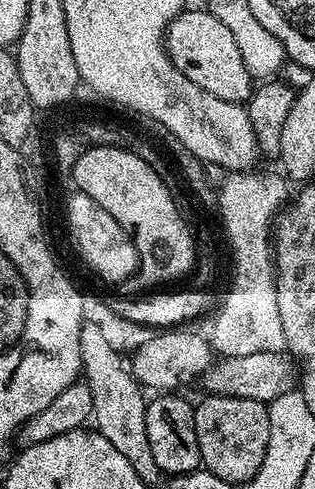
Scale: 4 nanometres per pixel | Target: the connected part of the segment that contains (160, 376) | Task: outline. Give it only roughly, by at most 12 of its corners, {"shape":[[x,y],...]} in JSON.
{"shape":[[192,328],[156,332],[130,358],[136,381],[176,392],[212,368]]}

